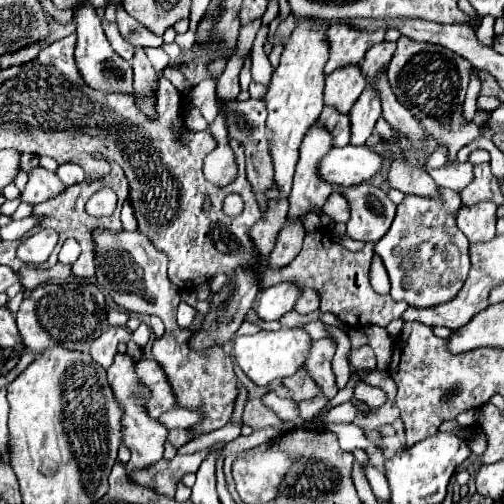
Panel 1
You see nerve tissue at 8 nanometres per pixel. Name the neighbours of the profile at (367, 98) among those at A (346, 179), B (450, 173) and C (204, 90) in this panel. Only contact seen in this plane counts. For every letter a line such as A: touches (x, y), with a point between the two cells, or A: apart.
A: touches (357, 145)
B: apart
C: apart

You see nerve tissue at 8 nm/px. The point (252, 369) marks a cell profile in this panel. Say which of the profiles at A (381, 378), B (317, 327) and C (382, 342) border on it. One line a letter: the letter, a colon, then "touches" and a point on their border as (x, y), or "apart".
A: apart
B: touches (306, 333)
C: apart

